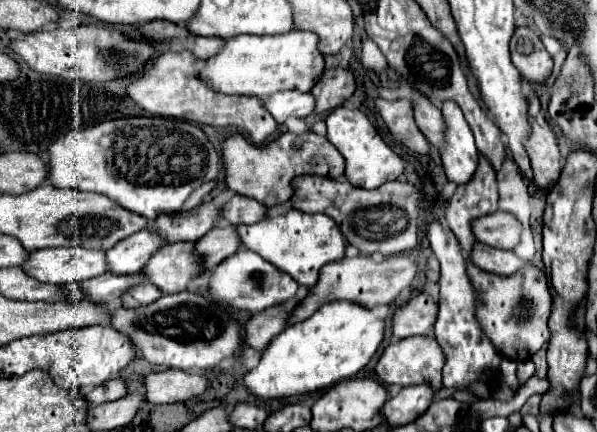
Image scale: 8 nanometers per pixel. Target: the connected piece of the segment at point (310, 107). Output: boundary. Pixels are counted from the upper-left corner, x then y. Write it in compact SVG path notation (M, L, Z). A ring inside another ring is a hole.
M286 90L286 92L272 94L270 98L266 98L264 106L276 118L278 124L284 124L284 120L290 116L296 116L296 118L310 116L314 112L316 98L310 92L302 94L296 90Z

